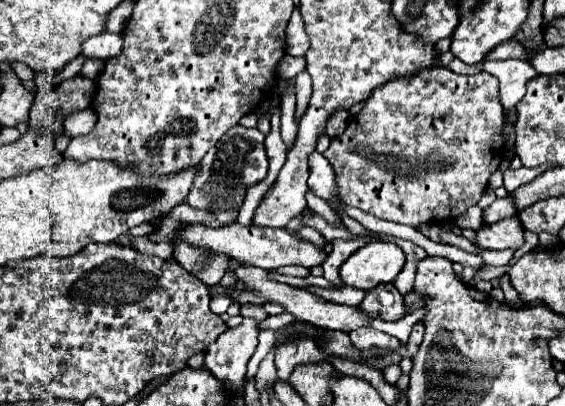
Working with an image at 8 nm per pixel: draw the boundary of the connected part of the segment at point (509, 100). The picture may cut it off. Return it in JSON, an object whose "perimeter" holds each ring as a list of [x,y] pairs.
{"perimeter":[[[452,59],[452,63],[448,67],[454,73],[462,73],[462,75],[474,75],[478,71],[486,71],[486,73],[492,73],[494,77],[498,77],[500,103],[504,109],[514,109],[516,103],[520,101],[520,95],[524,95],[524,91],[526,91],[526,81],[536,77],[534,67],[528,61],[518,61],[518,59],[486,61],[482,65],[480,63],[478,65],[466,65],[460,59]]]}

